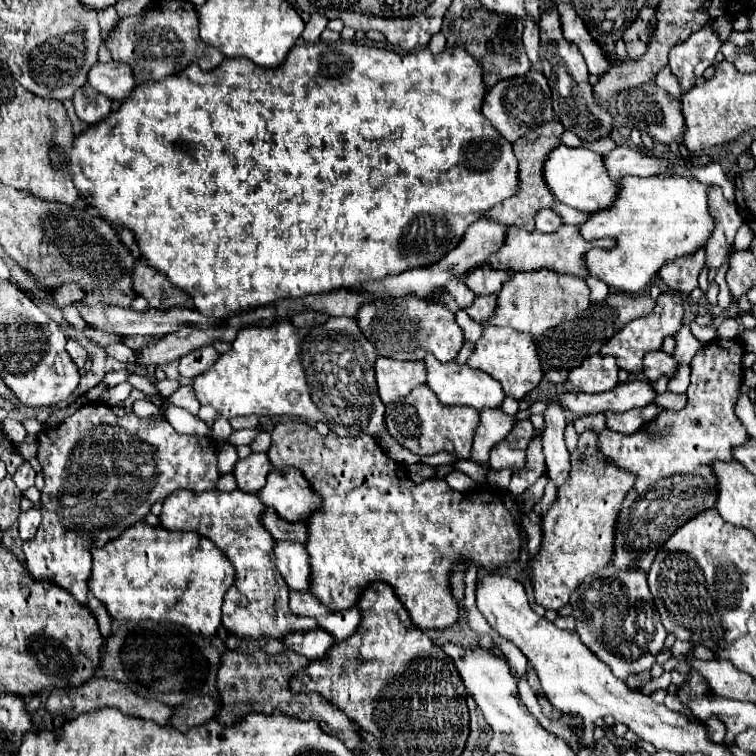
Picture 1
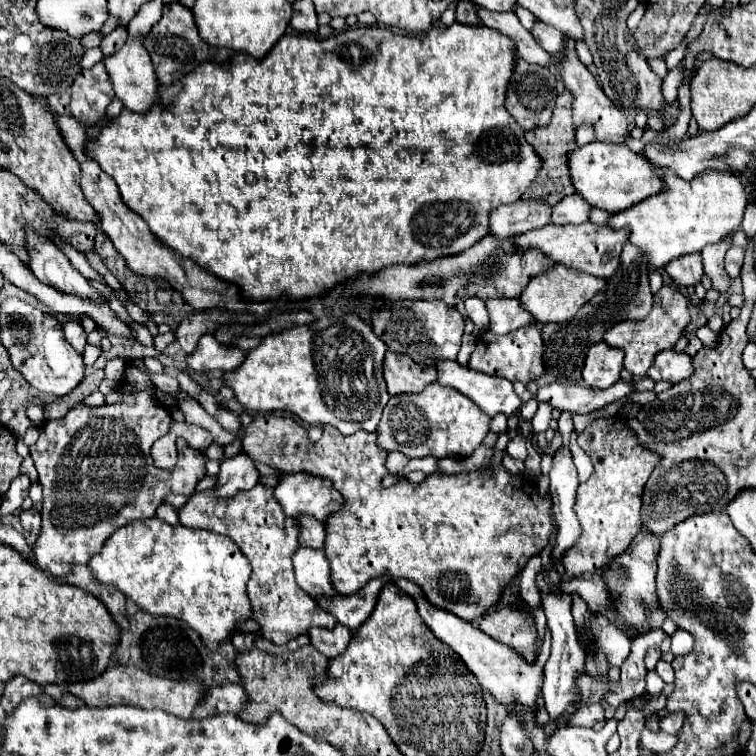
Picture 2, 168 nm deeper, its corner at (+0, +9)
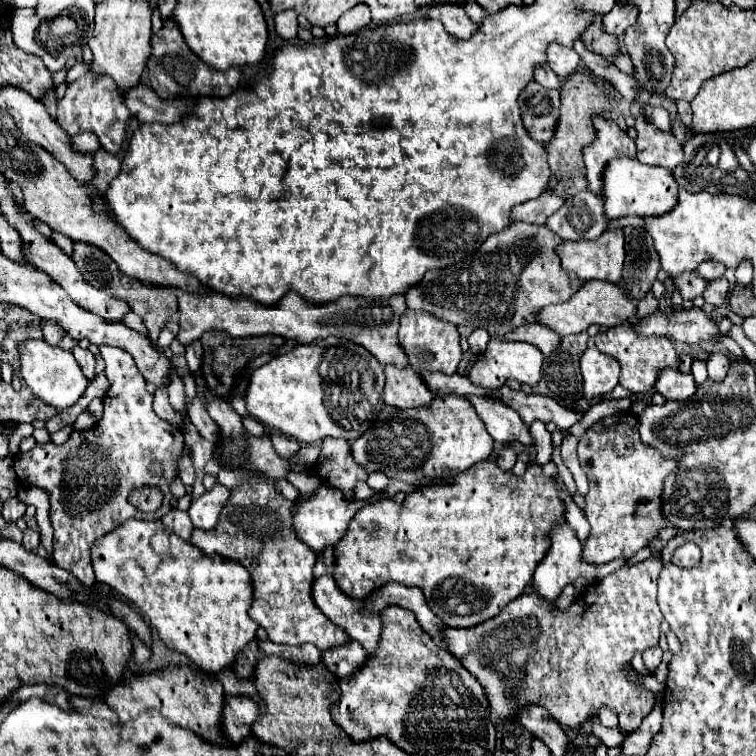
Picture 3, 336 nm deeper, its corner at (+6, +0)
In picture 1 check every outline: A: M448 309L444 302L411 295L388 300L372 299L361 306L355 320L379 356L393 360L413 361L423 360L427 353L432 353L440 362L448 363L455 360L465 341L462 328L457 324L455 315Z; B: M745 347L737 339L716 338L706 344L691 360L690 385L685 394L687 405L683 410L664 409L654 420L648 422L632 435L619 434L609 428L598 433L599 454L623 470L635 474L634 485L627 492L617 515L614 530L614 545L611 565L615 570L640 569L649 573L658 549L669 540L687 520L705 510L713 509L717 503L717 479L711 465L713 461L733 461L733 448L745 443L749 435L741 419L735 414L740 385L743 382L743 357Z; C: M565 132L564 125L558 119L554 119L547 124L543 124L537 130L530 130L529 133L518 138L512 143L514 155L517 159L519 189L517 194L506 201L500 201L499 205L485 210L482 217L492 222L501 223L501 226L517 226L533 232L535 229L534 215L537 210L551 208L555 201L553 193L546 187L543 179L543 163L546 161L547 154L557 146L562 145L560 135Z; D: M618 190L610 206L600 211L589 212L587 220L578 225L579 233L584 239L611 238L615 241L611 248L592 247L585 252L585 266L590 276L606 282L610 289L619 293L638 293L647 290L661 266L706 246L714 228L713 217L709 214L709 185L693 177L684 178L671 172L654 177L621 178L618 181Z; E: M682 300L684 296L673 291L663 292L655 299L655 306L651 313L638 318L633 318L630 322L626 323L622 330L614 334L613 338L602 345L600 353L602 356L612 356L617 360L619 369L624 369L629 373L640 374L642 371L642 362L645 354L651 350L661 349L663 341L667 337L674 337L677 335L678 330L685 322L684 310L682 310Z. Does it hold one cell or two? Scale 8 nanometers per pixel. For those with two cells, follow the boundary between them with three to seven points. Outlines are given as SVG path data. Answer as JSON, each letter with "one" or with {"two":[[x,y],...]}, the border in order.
{"A":"one","B":"one","C":"one","D":"one","E":"one"}

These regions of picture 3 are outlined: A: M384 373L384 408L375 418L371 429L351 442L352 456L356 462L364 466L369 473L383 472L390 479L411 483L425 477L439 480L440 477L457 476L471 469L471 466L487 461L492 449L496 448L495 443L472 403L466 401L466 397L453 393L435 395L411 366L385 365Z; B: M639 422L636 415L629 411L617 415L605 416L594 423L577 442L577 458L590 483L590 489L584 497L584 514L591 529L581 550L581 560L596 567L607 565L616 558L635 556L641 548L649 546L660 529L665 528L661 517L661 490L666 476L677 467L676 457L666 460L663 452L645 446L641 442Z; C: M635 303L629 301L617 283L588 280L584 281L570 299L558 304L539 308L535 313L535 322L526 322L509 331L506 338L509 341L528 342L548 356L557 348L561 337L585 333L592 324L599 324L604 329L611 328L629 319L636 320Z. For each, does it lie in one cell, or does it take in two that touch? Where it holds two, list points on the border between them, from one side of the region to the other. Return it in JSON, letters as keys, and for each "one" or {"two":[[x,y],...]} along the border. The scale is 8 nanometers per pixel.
{"A":{"two":[[435,395],[427,404],[423,405],[407,408],[385,405]]},"B":"one","C":{"two":[[536,321],[549,329],[561,336]]}}

